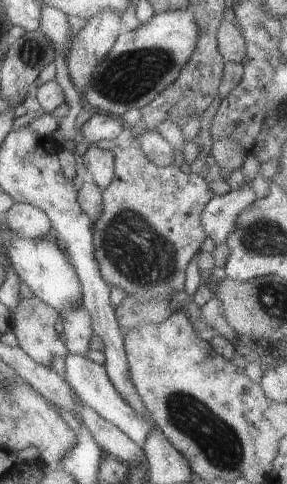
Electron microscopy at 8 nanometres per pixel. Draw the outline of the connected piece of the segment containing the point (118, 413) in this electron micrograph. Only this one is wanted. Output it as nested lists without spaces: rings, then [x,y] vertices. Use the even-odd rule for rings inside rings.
[[[67,353],[64,360],[64,380],[70,386],[72,392],[75,392],[78,398],[90,406],[105,420],[111,422],[124,432],[141,450],[143,442],[149,436],[149,428],[156,426],[151,418],[143,418],[131,410],[131,406],[119,396],[119,393],[113,388],[105,372],[104,365],[96,364],[87,357],[81,355],[72,355]]]

